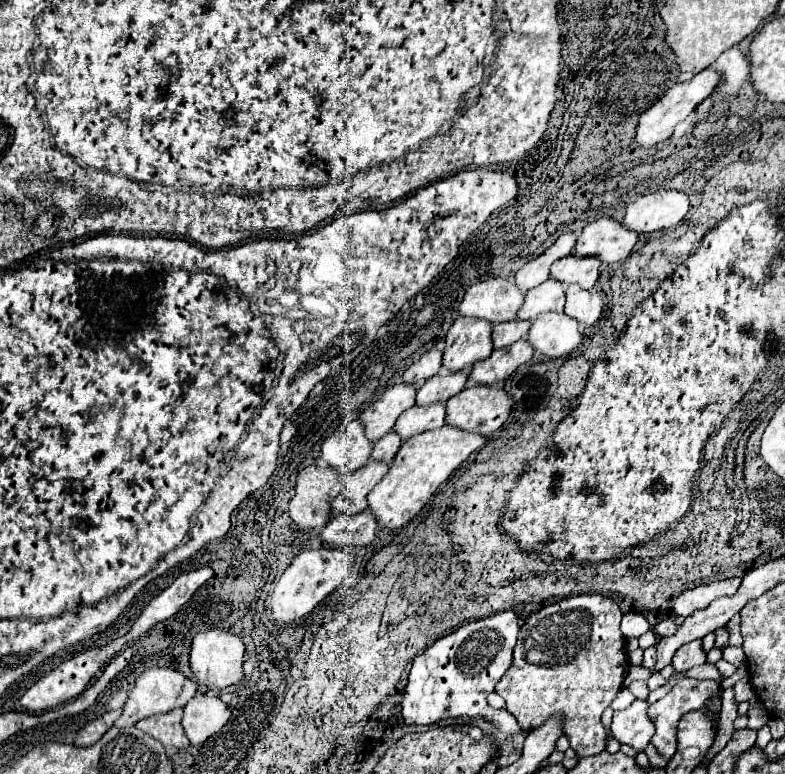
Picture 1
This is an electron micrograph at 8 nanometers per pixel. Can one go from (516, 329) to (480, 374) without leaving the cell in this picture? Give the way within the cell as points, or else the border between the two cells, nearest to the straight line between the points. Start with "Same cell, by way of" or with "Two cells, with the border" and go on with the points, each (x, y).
Two cells, with the border (494, 349), (500, 350), (501, 348), (512, 346), (513, 344), (515, 344), (515, 342), (521, 341), (525, 338)

